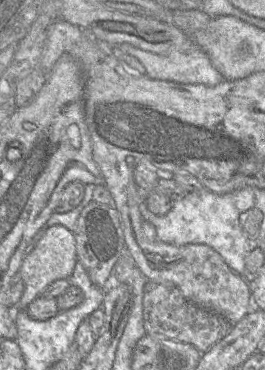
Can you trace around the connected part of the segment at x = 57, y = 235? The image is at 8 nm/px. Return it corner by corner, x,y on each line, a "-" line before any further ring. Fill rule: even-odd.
62,225
49,227
33,251
23,259
19,272
24,282
24,291
17,308
27,310
30,303
34,301
49,284
59,279
70,278
77,261
76,239
73,232

